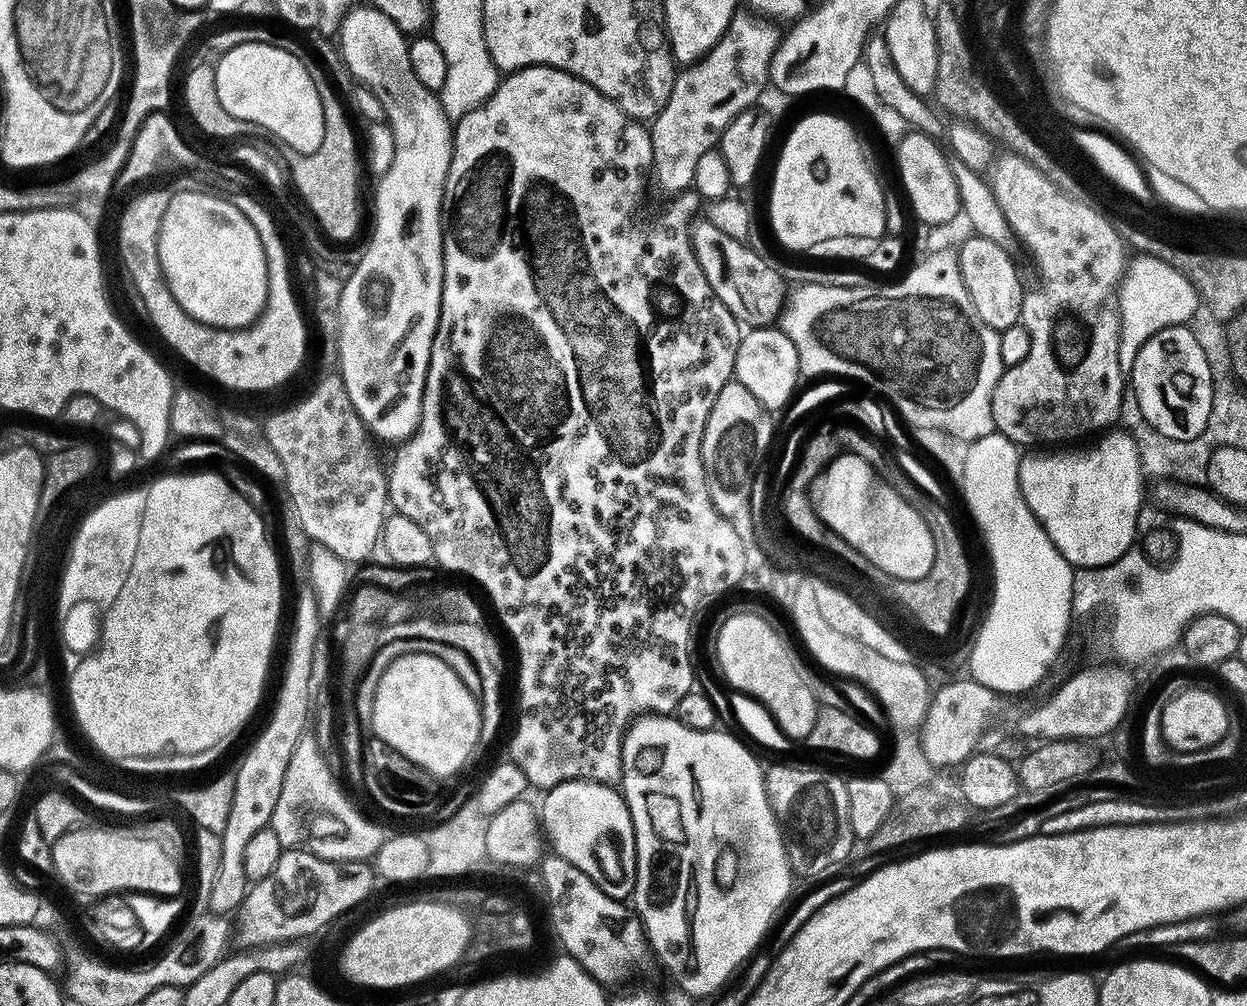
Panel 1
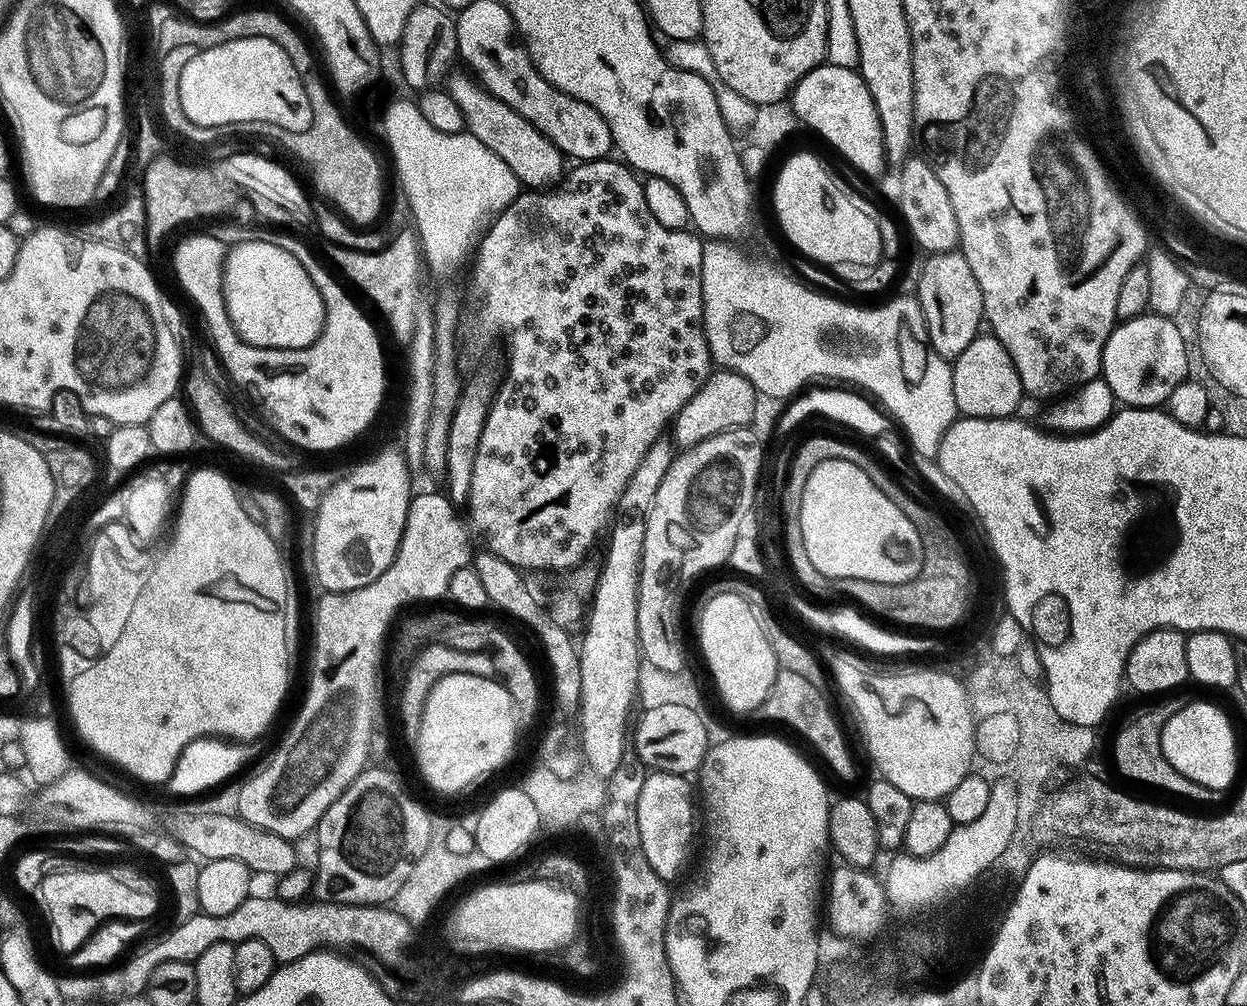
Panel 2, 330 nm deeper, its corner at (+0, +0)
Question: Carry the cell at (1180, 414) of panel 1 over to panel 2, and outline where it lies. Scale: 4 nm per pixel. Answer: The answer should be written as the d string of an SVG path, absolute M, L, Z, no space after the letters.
M1143 314L1117 323L1108 335L1102 354L1102 379L1108 383L1121 405L1133 408L1155 408L1163 405L1169 394L1188 376L1182 336L1172 318L1155 314Z

